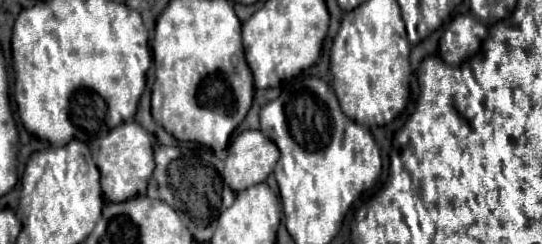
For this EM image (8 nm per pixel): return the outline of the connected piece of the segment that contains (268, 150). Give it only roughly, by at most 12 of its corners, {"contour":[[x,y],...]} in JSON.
{"contour":[[259,130],[227,146],[223,180],[235,192],[273,175],[277,146]]}

